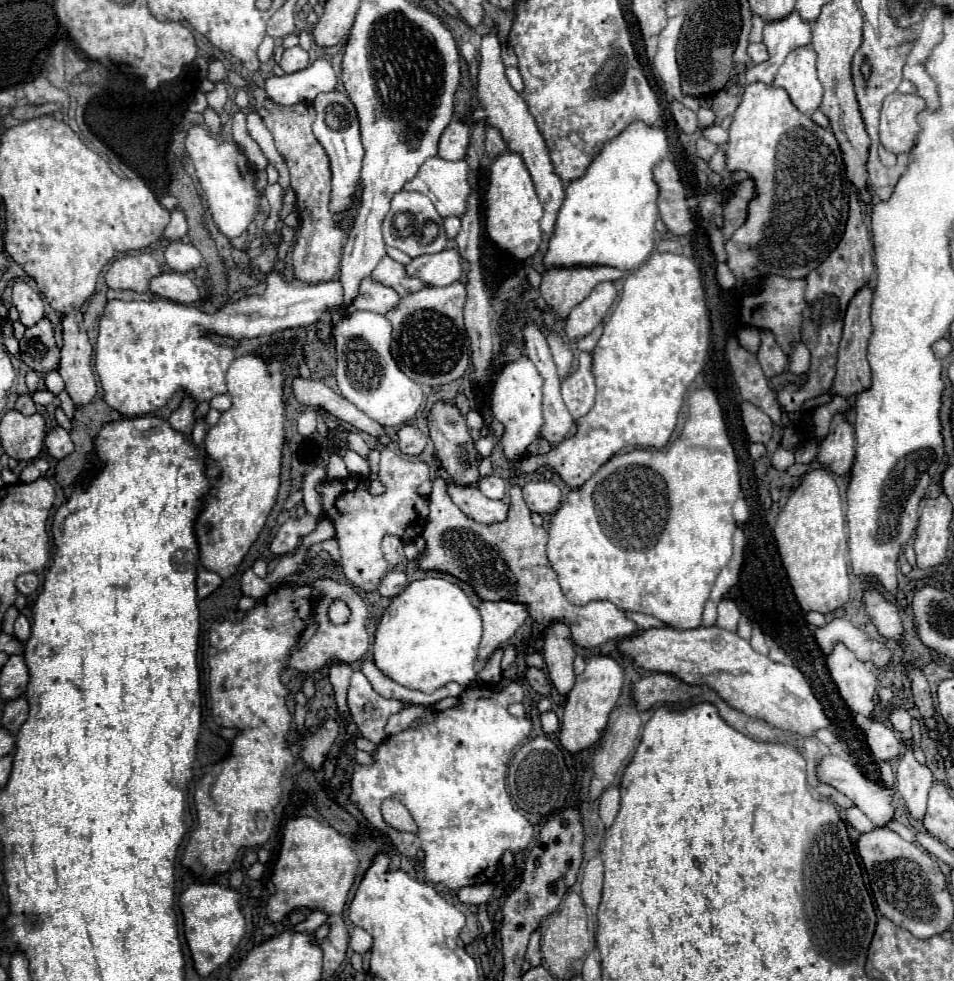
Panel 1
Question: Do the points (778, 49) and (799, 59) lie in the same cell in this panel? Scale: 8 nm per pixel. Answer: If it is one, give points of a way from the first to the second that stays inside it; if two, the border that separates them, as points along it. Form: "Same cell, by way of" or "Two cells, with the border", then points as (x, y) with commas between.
Two cells, with the border (772, 86), (775, 75), (779, 67), (785, 62), (787, 55), (799, 47), (810, 46)

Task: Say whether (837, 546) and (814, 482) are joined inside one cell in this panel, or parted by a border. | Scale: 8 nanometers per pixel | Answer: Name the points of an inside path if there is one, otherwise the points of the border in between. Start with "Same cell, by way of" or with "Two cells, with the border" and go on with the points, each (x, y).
Same cell, by way of (840, 522)

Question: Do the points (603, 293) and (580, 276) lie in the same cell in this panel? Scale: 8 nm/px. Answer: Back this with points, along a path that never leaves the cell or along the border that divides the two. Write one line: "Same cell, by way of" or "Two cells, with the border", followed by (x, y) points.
Two cells, with the border (566, 320), (569, 313), (579, 303), (582, 303), (599, 283), (614, 282), (616, 284)

